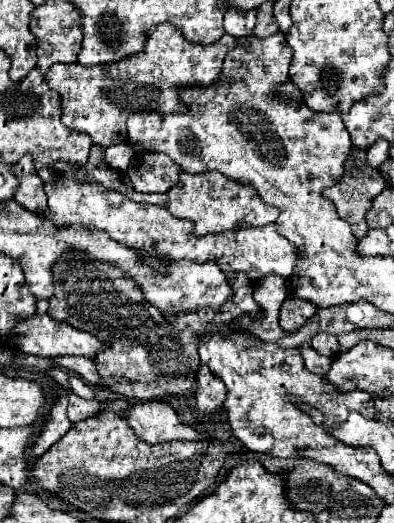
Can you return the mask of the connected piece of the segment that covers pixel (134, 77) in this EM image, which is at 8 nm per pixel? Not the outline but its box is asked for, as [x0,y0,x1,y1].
[45,25,237,149]

